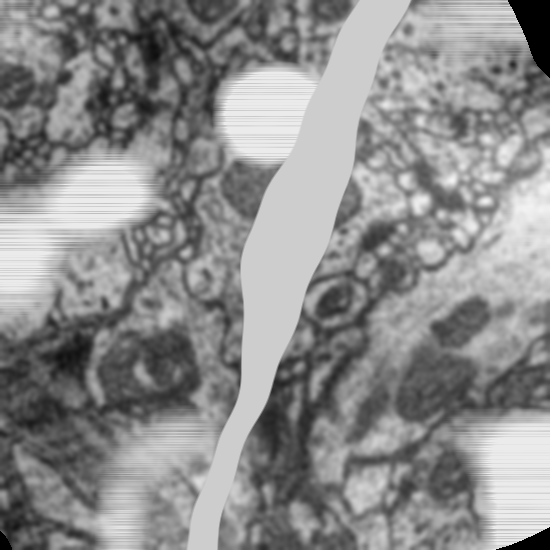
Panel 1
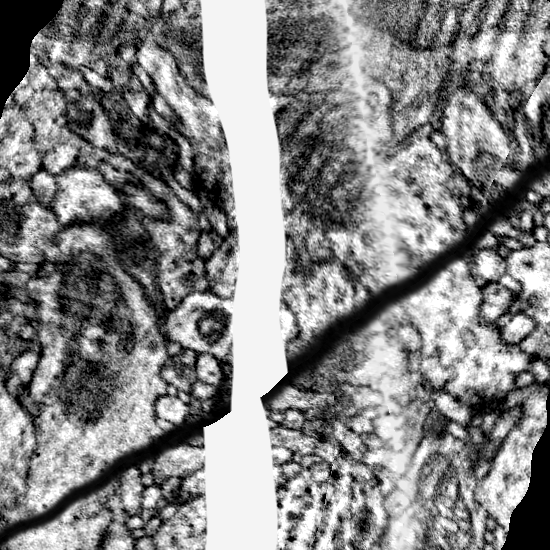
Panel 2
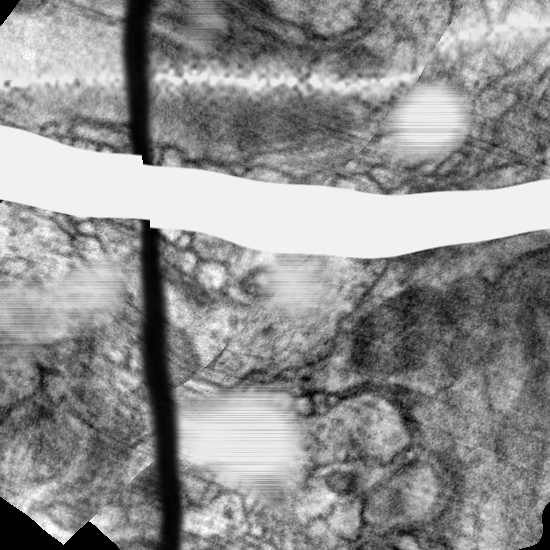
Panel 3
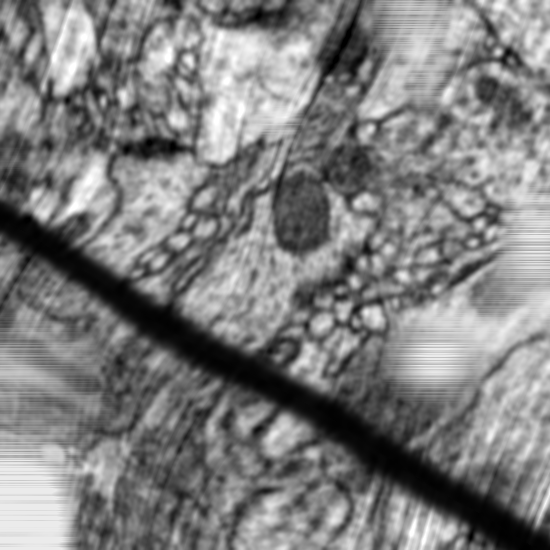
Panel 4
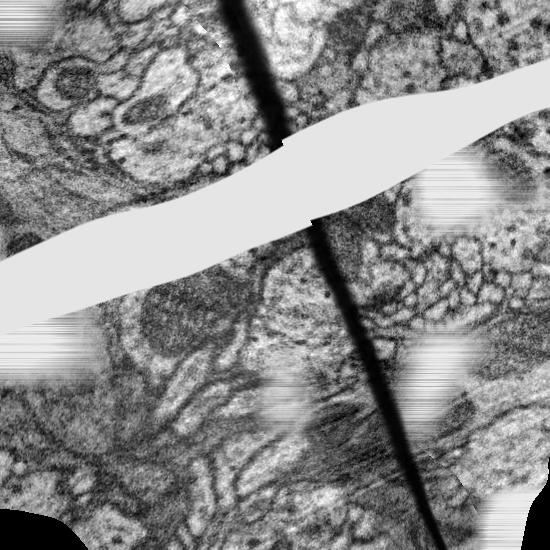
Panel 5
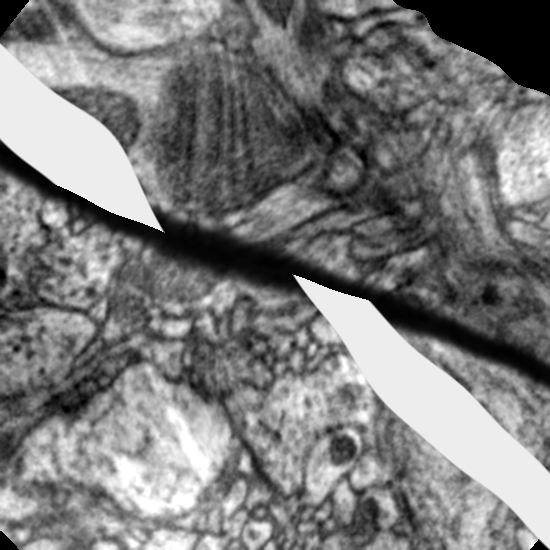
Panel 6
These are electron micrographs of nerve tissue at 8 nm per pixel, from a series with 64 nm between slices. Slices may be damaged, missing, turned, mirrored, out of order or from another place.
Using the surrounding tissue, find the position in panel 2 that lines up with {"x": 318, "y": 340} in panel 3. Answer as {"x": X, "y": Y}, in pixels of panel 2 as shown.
{"x": 345, "y": 284}

